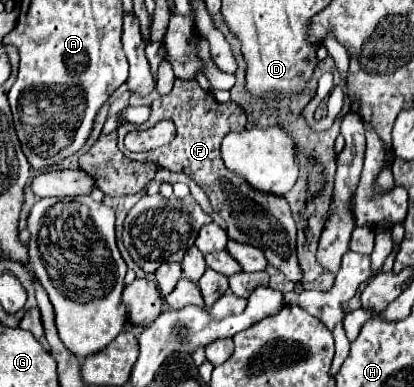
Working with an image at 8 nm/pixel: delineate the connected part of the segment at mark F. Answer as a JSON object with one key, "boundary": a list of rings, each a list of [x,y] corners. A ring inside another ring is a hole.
{"boundary":[[[176,81],[174,89],[152,101],[150,105],[150,119],[142,125],[122,125],[118,129],[118,147],[120,151],[132,159],[132,161],[154,161],[162,169],[186,173],[190,179],[194,179],[204,193],[208,195],[214,211],[226,221],[228,237],[238,243],[248,243],[266,255],[268,263],[282,271],[286,279],[298,283],[302,279],[302,269],[298,265],[296,257],[296,225],[290,213],[290,207],[284,197],[266,195],[260,191],[254,191],[246,185],[242,177],[232,173],[224,167],[220,159],[220,143],[230,131],[242,131],[246,127],[246,113],[240,105],[234,101],[218,103],[212,93],[206,93],[196,81]],[[162,119],[170,119],[176,125],[176,139],[148,152],[134,153],[124,147],[122,139],[128,131],[134,129],[148,129],[152,123],[158,123]]]}

